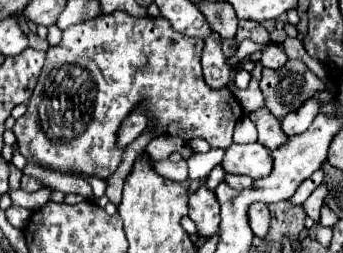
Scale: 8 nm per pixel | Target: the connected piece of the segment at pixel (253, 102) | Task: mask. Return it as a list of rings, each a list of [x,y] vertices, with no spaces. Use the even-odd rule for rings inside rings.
[[[232,70],[230,74],[231,80],[228,83],[228,88],[231,90],[233,95],[239,101],[240,105],[243,107],[245,113],[250,111],[255,111],[265,106],[264,97],[259,88],[259,82],[254,80],[251,82],[247,89],[241,90],[234,86],[232,79],[236,74],[235,70]]]

